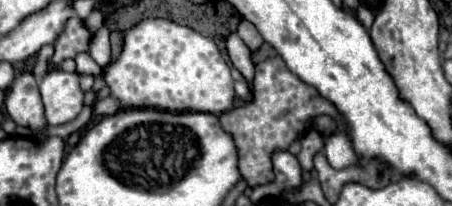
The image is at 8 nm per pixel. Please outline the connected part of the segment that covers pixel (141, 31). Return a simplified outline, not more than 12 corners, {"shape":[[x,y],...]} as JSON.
{"shape":[[141,20],[103,74],[123,108],[221,114],[213,40]]}

